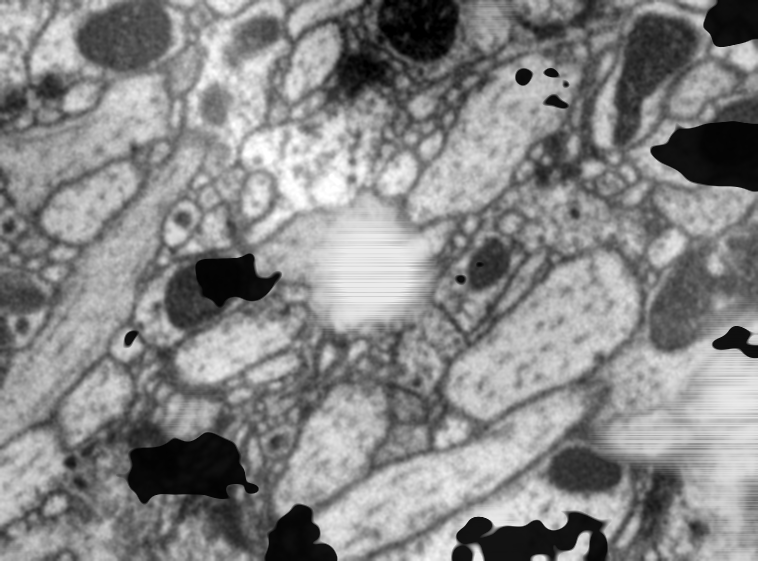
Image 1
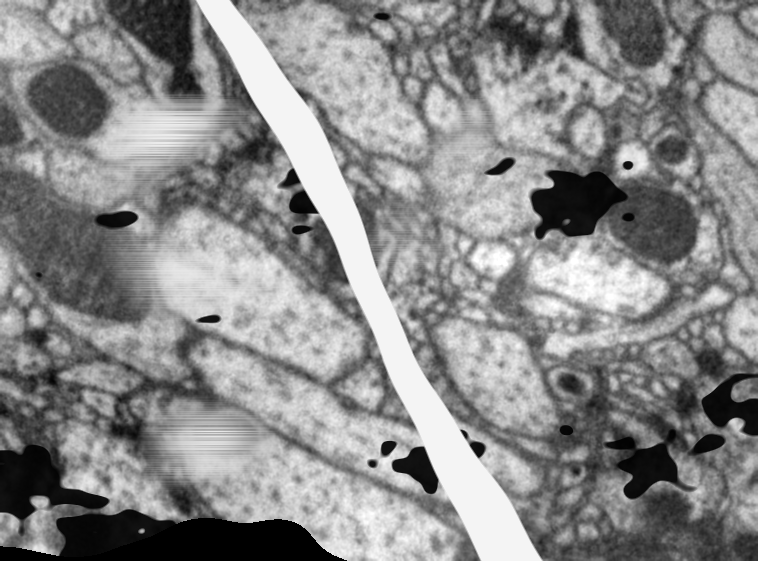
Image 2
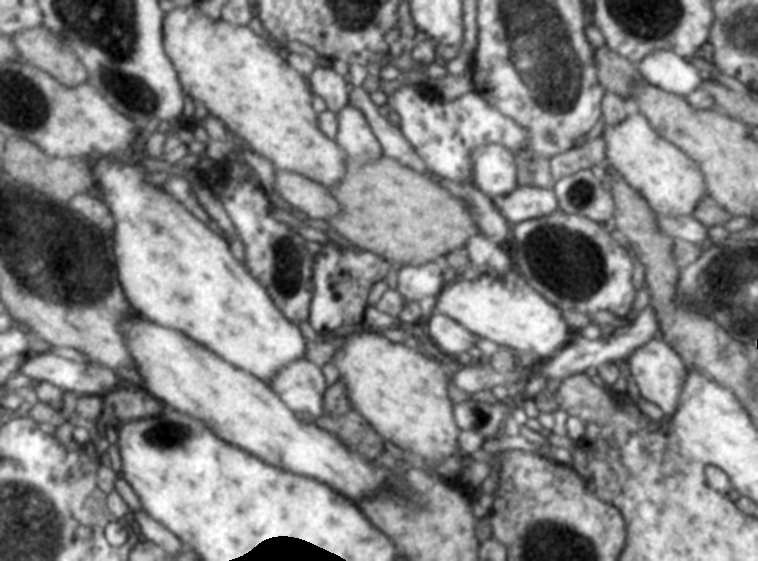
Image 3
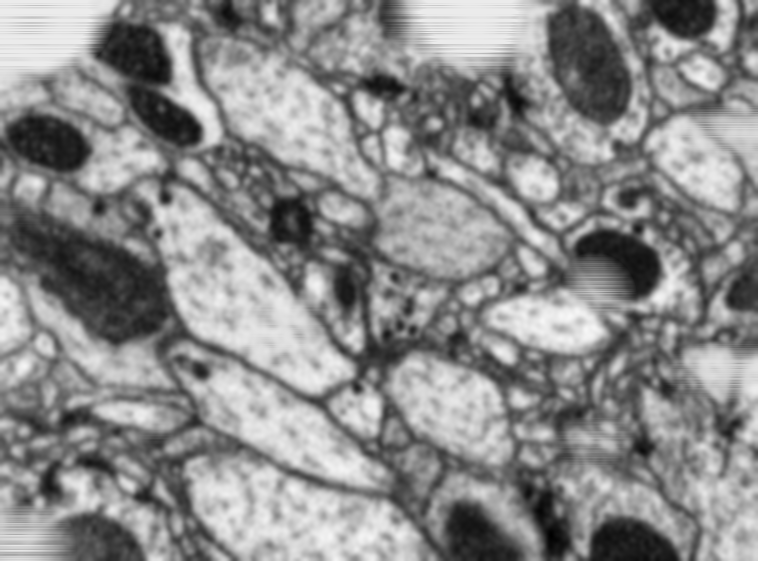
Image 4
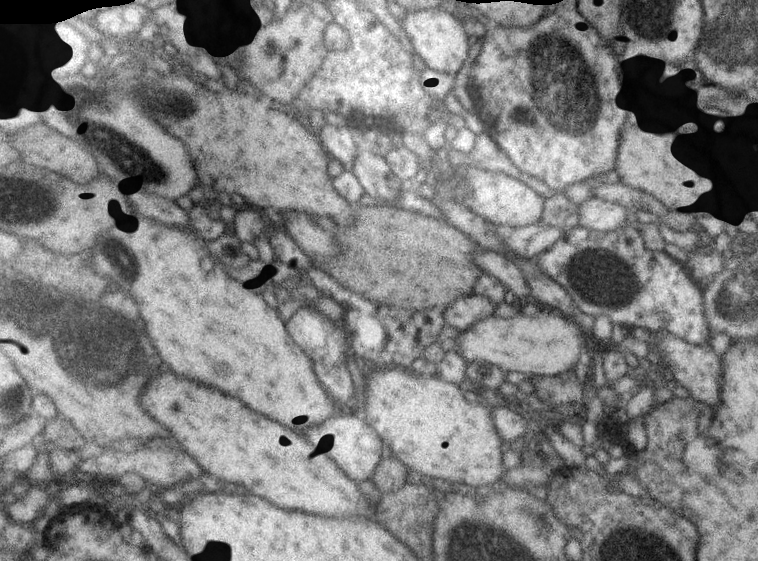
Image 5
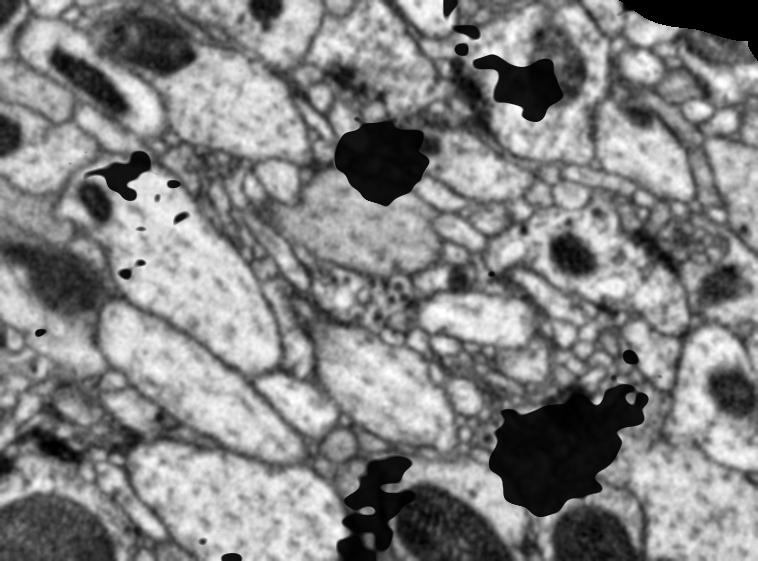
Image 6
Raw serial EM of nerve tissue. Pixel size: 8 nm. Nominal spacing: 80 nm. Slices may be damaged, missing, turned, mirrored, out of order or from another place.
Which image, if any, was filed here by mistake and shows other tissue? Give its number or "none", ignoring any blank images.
none

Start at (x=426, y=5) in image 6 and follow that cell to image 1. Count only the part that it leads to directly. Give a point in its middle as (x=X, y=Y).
(x=313, y=56)

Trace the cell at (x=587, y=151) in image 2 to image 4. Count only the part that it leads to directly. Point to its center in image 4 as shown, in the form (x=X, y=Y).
(x=531, y=177)

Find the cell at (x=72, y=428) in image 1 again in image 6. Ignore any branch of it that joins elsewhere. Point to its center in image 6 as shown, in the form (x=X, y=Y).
(x=657, y=356)

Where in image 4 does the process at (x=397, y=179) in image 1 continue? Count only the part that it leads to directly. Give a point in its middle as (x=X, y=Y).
(x=405, y=156)

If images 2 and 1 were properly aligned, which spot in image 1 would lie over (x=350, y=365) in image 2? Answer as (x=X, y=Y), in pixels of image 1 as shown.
(x=467, y=400)

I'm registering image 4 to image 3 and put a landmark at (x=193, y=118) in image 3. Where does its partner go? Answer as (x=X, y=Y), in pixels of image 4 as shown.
(x=240, y=152)

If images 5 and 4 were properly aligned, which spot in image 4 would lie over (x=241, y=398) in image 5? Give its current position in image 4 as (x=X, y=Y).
(x=245, y=355)

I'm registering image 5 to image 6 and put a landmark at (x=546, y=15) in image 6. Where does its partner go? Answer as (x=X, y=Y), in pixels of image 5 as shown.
(x=552, y=37)

